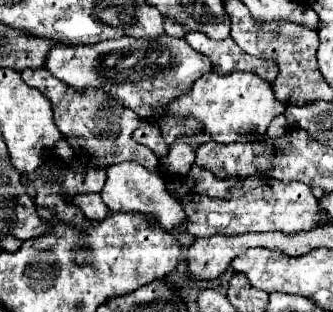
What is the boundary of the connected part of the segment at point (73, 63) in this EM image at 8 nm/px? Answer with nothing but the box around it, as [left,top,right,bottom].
[46,34,212,118]

